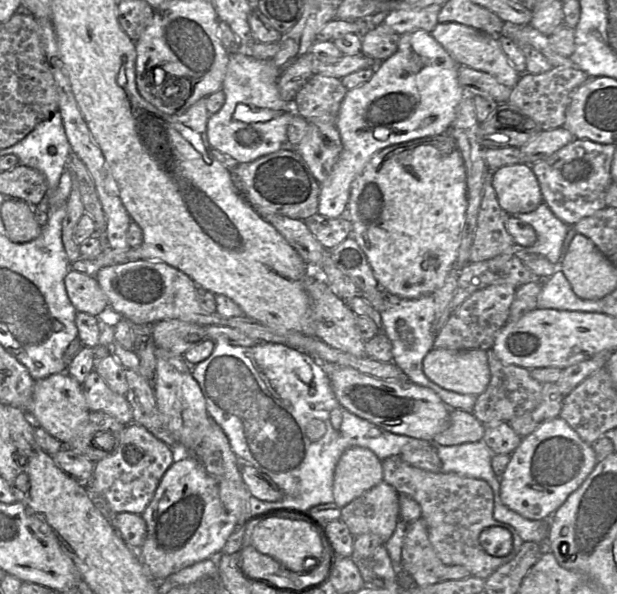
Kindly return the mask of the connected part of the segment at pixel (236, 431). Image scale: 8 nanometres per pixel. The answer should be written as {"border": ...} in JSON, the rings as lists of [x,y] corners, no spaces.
{"border":[[[216,341],[211,355],[191,366],[191,372],[203,393],[208,415],[222,428],[236,457],[267,474],[283,492],[282,499],[274,502],[262,501],[251,496],[248,502],[249,515],[273,510],[274,506],[309,513],[316,505],[333,503],[333,477],[337,462],[346,449],[360,446],[370,449],[380,460],[399,456],[417,468],[437,473],[456,473],[485,481],[493,491],[495,520],[512,526],[524,542],[543,544],[547,540],[549,520],[527,519],[501,502],[500,478],[495,475],[491,465],[494,454],[483,440],[443,446],[433,440],[399,435],[380,428],[351,413],[339,403],[333,392],[327,368],[306,353],[271,342],[239,346],[226,341]]]}

